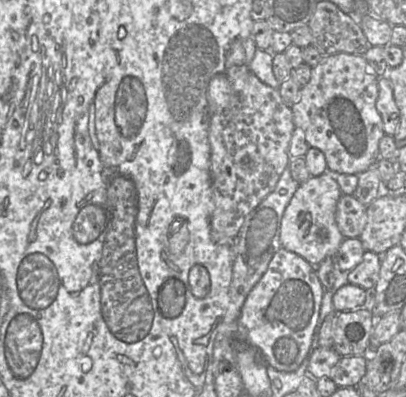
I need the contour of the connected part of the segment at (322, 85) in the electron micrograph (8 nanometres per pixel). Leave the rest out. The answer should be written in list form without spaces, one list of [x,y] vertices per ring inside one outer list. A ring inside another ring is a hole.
[[[337,53],[329,56],[322,56],[319,63],[312,67],[310,81],[300,89],[298,101],[291,107],[293,123],[295,127],[301,129],[305,135],[305,139],[309,147],[317,148],[323,152],[328,170],[330,172],[339,174],[359,175],[371,168],[375,162],[380,158],[379,143],[385,135],[383,130],[383,121],[379,112],[376,109],[376,100],[378,97],[378,79],[379,77],[370,70],[370,67],[363,57],[363,55],[354,55],[347,53]]]

